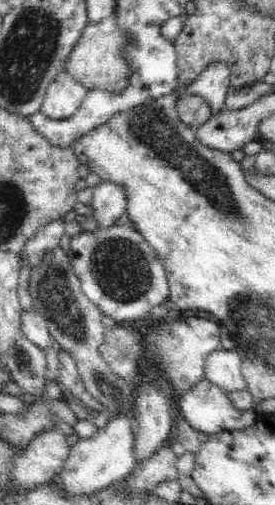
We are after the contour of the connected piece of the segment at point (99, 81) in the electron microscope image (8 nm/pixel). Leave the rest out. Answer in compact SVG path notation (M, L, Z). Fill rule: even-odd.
M112 17L102 19L99 23L88 23L80 40L76 43L70 56L65 61L66 72L86 87L102 88L108 92L122 91L128 83L128 60L124 60L122 51L126 49L126 38L120 28L116 28L116 20Z

